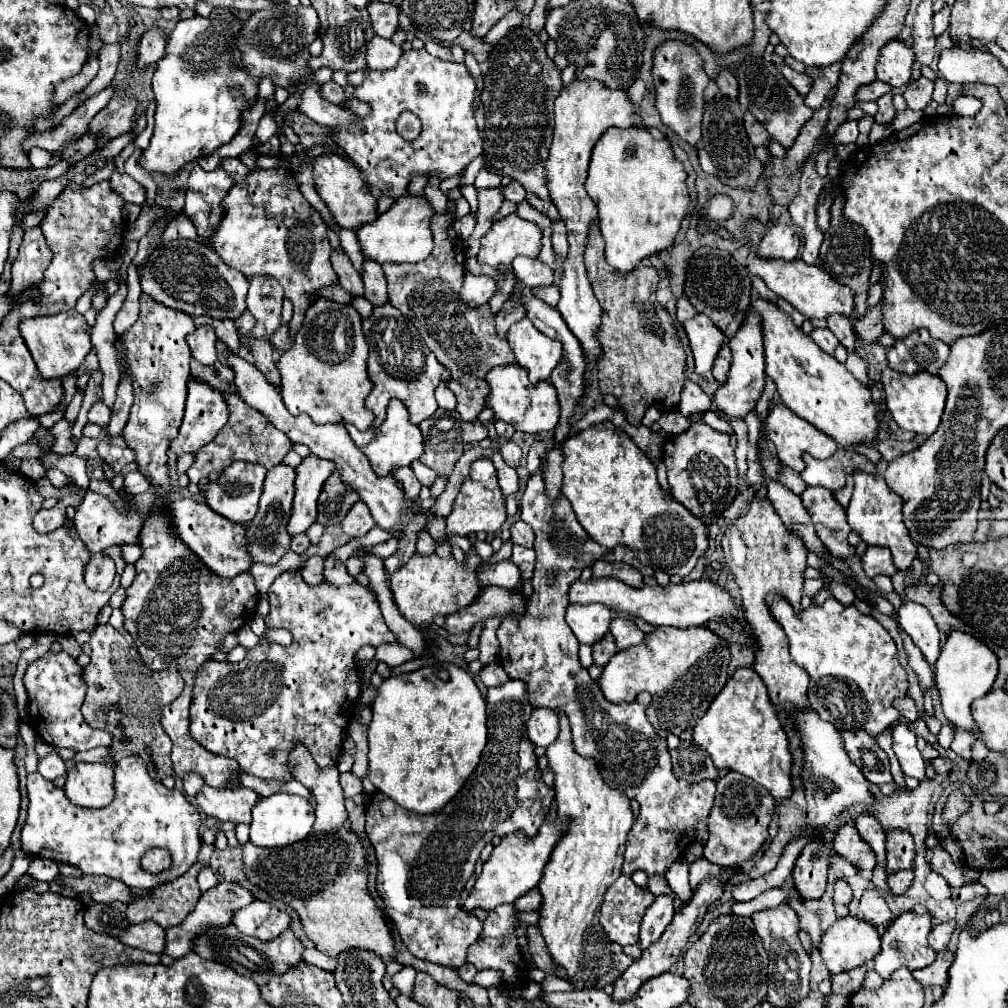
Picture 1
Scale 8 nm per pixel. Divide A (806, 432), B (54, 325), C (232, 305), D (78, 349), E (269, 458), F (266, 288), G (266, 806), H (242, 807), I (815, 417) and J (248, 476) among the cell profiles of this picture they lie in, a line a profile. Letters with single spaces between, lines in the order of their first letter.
A
B D
C
E
F
G
H
I
J

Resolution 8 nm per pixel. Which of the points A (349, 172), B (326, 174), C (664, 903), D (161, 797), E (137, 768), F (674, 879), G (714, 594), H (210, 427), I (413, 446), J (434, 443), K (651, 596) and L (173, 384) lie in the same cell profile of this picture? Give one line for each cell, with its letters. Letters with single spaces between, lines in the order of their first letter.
A B
C
D E
F
G K
H
I
J
L

